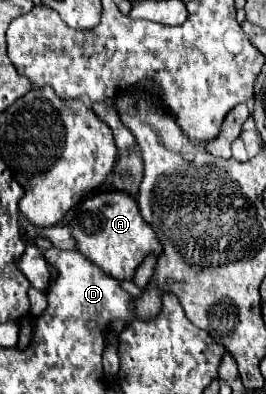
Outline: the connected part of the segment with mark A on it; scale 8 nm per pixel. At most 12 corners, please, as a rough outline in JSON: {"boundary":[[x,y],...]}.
{"boundary":[[123,191],[87,197],[77,251],[119,281],[163,249]]}

